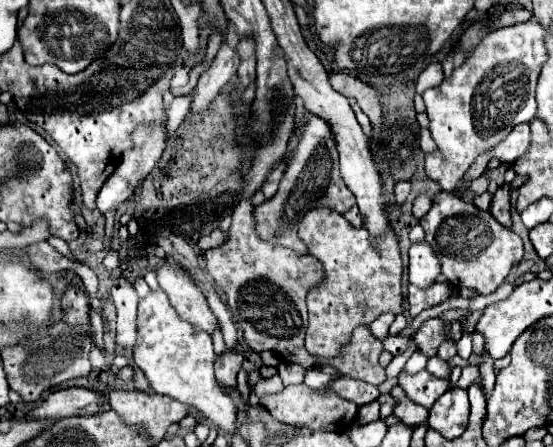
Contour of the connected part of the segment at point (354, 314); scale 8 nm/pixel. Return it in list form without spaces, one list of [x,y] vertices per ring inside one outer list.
[[[314,208],[304,216],[298,236],[306,242],[308,252],[324,266],[324,278],[308,292],[308,328],[306,350],[314,356],[336,356],[342,344],[348,342],[358,324],[370,324],[378,314],[402,314],[402,260],[398,236],[388,240],[384,252],[372,252],[368,232],[354,230],[352,224],[330,208]]]

